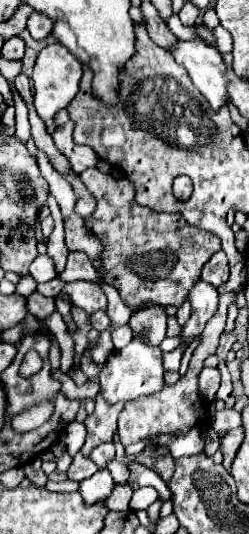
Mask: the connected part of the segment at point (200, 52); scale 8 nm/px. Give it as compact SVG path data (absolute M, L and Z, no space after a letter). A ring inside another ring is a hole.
M179 41L173 57L177 63L185 65L195 87L209 101L211 109L221 109L231 101L225 79L227 65L215 47L199 41Z

